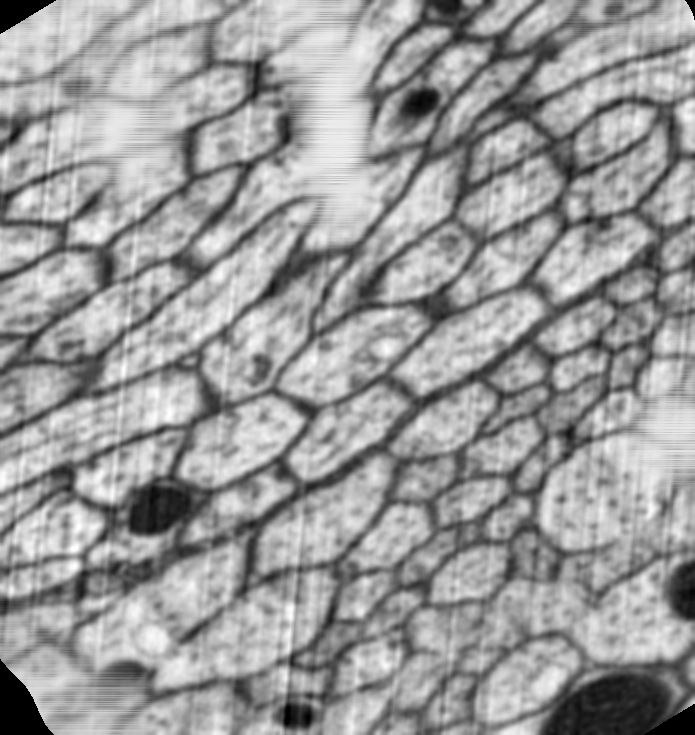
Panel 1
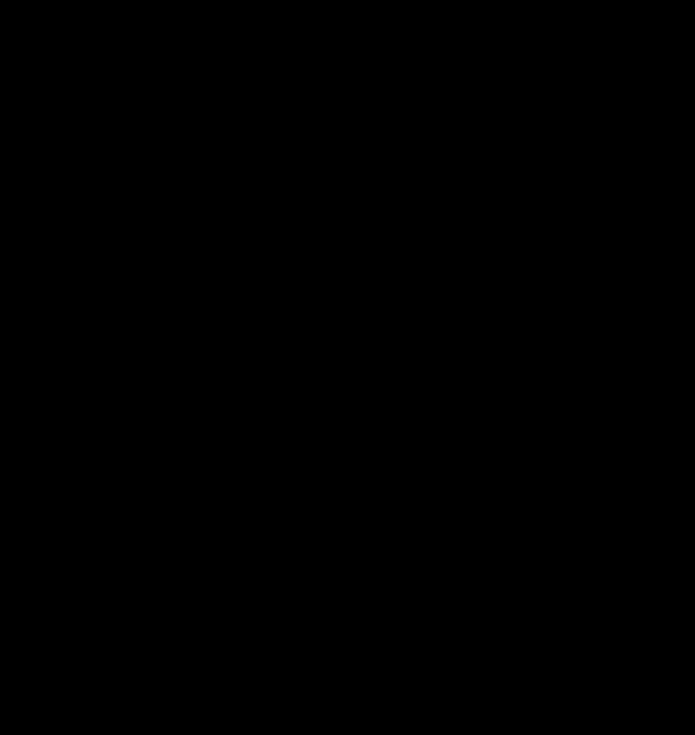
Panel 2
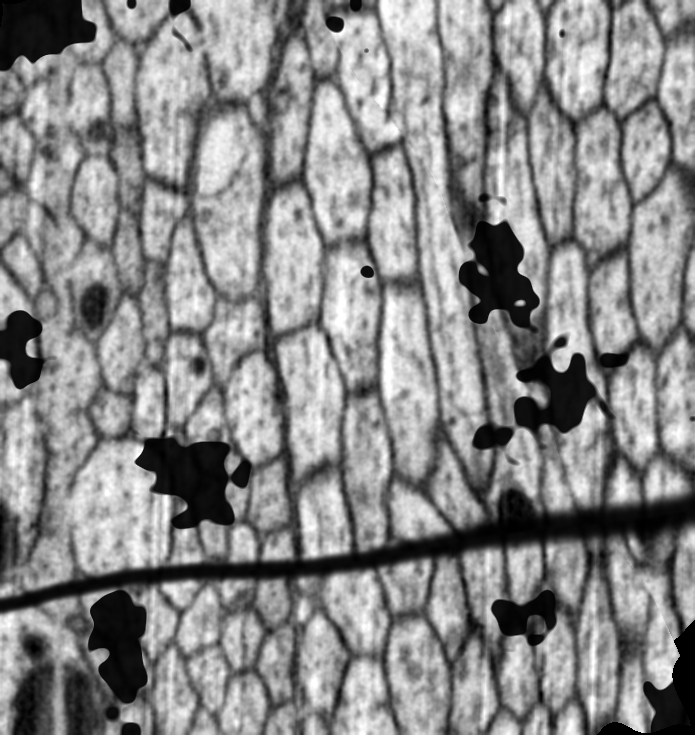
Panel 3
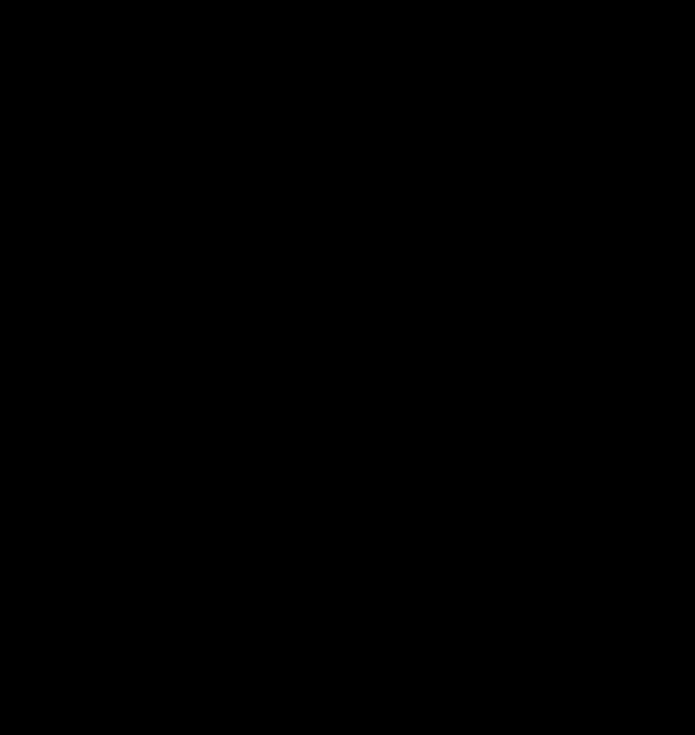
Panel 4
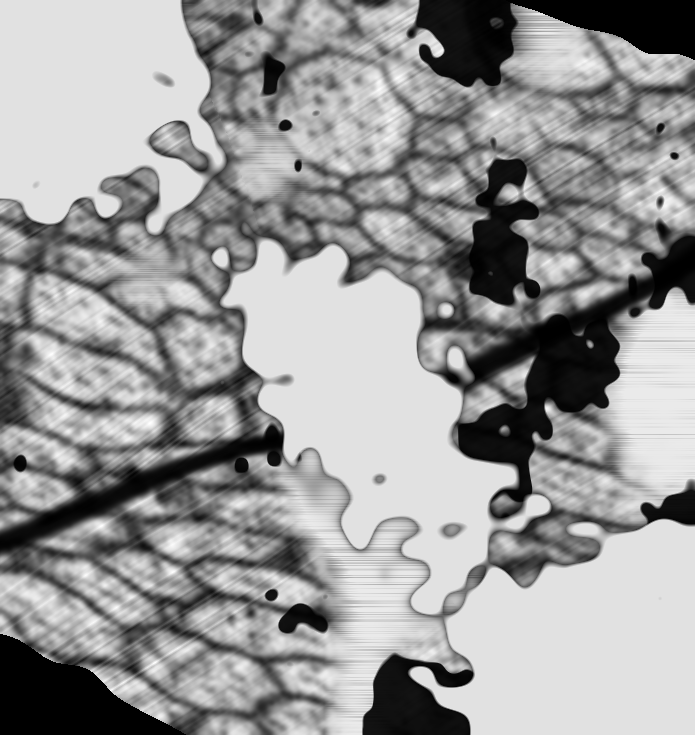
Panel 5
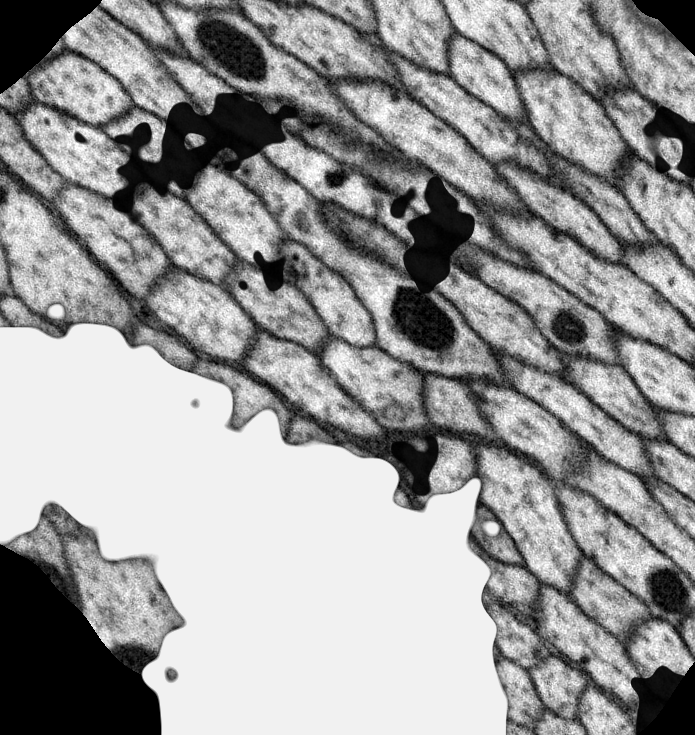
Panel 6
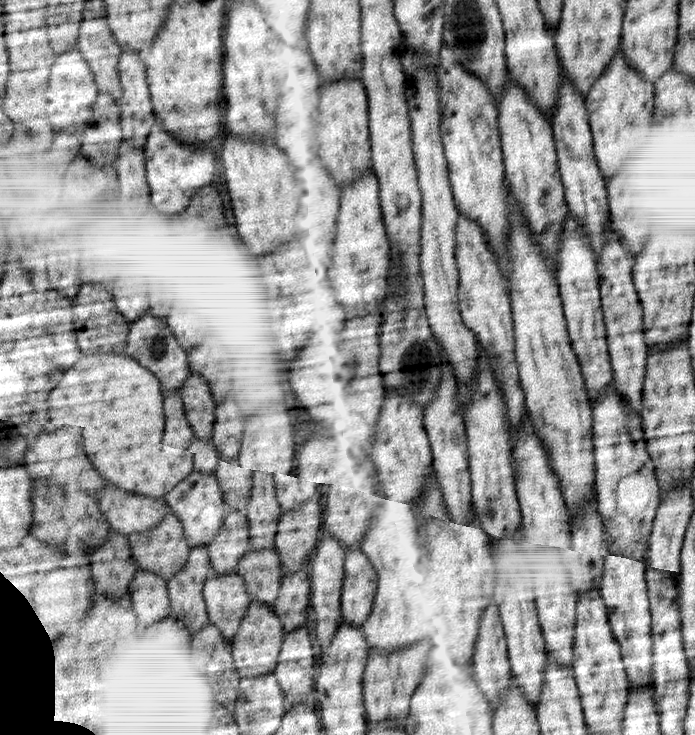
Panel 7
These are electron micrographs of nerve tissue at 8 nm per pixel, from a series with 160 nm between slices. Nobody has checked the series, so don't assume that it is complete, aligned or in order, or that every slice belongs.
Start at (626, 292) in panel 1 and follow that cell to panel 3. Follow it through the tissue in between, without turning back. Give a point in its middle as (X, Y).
(273, 601)

